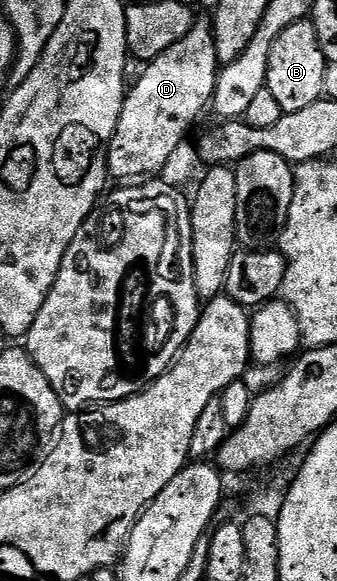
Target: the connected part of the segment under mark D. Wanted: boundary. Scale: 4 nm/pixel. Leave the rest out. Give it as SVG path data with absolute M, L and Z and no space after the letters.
M193 23L192 28L170 50L162 50L158 58L147 61L144 73L136 85L127 89L122 114L118 118L118 126L112 135L112 141L108 143L108 159L106 172L109 177L117 176L117 181L132 182L137 178L152 178L160 174L170 158L170 154L185 143L188 130L192 123L200 116L203 108L207 109L212 103L212 95L216 89L216 73L218 61L214 50L214 38L211 27L207 23Z

